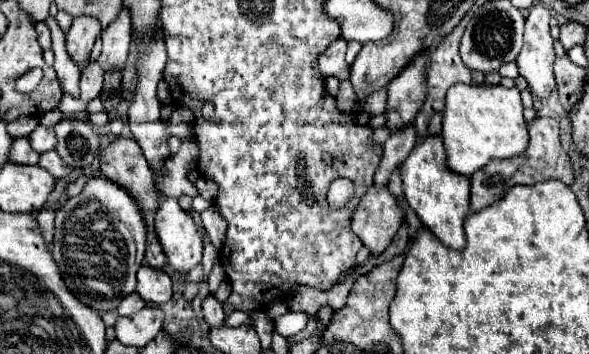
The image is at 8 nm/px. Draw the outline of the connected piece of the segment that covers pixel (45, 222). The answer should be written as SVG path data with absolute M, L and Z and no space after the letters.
M41 211L41 213L37 215L39 229L41 229L47 245L49 245L51 239L53 239L53 219L55 219L55 213L53 213L53 211Z

